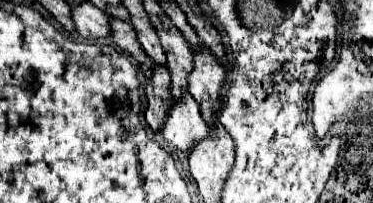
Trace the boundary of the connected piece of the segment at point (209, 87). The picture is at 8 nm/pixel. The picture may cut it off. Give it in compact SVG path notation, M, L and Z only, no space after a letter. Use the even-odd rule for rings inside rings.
M199 45L199 49L191 47L191 53L193 69L187 75L187 89L199 103L205 121L211 121L211 113L219 105L217 97L225 79L225 67L219 63L219 59L207 45Z

